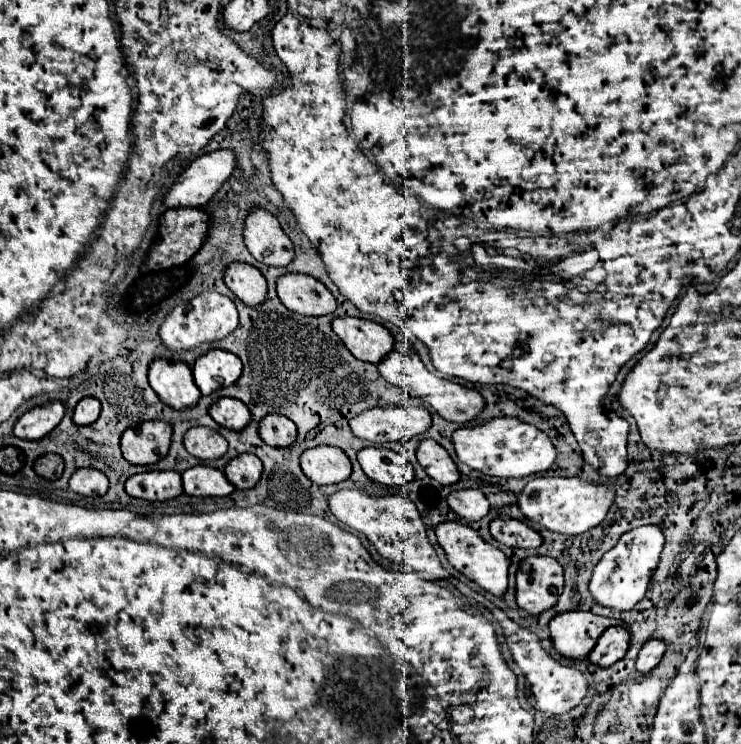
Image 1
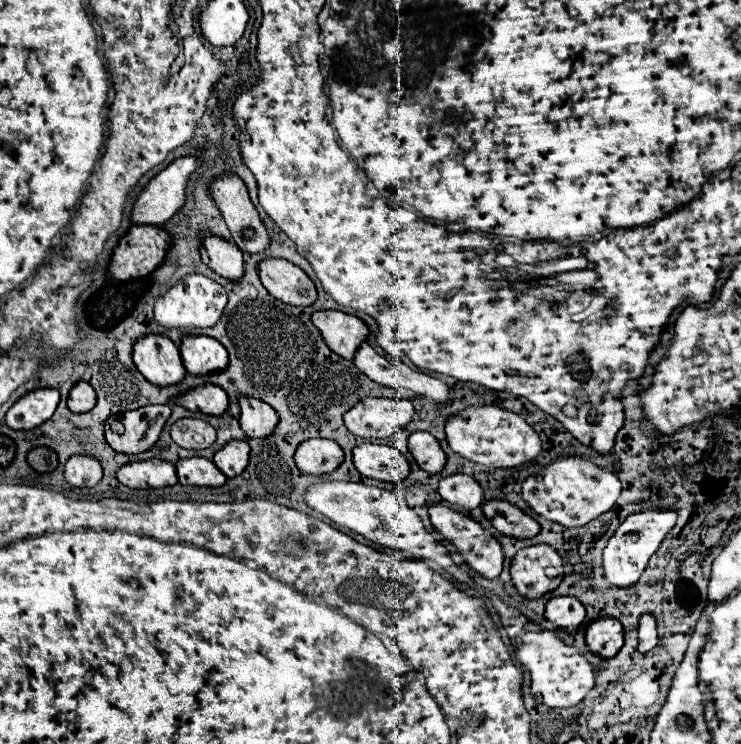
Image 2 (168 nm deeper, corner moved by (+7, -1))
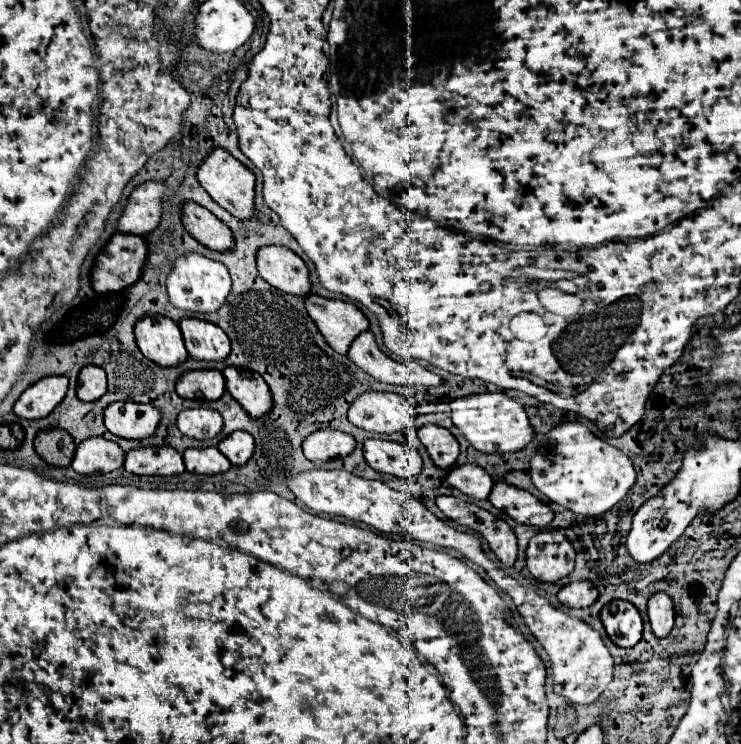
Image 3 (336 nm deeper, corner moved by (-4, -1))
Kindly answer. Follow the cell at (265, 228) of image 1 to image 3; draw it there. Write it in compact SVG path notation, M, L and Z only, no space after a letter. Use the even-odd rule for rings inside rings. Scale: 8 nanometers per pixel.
M214 148L202 160L202 164L196 170L196 180L210 194L210 198L218 202L222 208L226 208L232 216L240 220L248 220L256 214L254 210L254 174L224 148Z

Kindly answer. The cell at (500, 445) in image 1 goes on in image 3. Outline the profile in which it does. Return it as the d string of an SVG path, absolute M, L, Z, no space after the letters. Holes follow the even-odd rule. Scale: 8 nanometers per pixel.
M482 392L456 398L450 402L450 414L454 426L480 452L516 452L534 438L534 430L528 422L524 406L502 392Z

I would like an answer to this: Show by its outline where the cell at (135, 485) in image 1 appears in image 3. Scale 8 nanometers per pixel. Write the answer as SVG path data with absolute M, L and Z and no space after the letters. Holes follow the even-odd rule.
M170 446L134 448L126 454L124 468L138 476L170 476L186 470L182 454Z

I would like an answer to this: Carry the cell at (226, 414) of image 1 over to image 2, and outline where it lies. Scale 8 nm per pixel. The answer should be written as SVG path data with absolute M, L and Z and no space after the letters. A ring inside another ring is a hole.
M205 384L201 388L189 390L185 392L181 398L177 398L177 404L193 410L193 412L203 412L203 414L211 414L211 416L221 416L229 410L229 398L225 394L223 388L213 386L213 384Z

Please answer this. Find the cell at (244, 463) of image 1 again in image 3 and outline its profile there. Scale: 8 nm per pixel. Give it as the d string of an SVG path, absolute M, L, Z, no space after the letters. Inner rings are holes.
M236 430L232 432L230 436L226 436L220 444L218 444L218 450L234 464L234 466L240 466L240 464L246 464L254 452L254 438L244 432L244 430Z

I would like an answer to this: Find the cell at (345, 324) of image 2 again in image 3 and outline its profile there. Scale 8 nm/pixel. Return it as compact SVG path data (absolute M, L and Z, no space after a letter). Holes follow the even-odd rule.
M308 294L304 298L306 312L314 320L316 328L324 340L338 352L346 354L352 340L368 330L366 316L352 304L344 300L330 300L318 294Z

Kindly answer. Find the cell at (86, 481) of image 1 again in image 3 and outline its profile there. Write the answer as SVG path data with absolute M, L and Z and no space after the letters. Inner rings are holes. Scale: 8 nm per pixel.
M98 436L78 444L70 466L78 474L94 474L94 472L118 470L122 464L124 464L122 448L116 442Z

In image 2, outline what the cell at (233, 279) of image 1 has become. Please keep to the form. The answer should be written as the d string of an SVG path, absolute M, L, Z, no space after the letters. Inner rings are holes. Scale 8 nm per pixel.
M211 234L203 236L201 258L213 272L221 274L231 282L241 280L241 276L245 274L243 252L235 244L225 242L217 236L211 236Z

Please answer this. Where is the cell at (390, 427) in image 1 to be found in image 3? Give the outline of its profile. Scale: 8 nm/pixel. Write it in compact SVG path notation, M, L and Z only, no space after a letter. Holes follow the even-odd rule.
M364 392L348 408L348 420L364 430L392 434L408 428L416 418L416 406L402 394Z

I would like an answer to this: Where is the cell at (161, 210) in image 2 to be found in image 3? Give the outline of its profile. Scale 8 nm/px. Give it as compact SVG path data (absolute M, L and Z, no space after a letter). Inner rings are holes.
M144 182L136 186L122 210L122 216L118 218L118 232L136 236L152 232L160 222L164 194L166 186L160 182Z

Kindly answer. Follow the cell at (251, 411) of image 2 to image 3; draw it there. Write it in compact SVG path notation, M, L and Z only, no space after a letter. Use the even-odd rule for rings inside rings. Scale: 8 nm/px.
M226 366L222 374L226 378L226 390L232 394L234 400L242 404L242 408L252 418L260 418L272 408L270 390L264 384L264 380L256 376L256 372Z

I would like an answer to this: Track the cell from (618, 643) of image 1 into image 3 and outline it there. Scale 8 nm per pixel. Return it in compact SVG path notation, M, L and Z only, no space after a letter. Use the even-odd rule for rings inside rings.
M616 600L612 606L604 606L600 614L604 628L610 636L610 640L620 648L636 646L642 638L642 616L634 608L634 604L628 604L626 600ZM610 608L618 608L612 612Z

